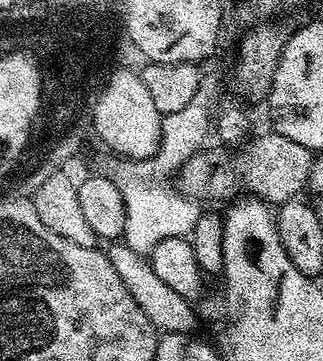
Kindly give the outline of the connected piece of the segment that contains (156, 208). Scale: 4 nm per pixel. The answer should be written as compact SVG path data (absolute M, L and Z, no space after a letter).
M210 72L201 76L193 100L177 112L162 115L161 140L157 152L151 158L131 160L126 163L124 174L114 175L117 188L125 200L125 232L122 241L127 243L133 252L150 256L161 240L170 238L187 238L194 232L194 225L201 215L200 203L171 187L170 178L180 173L181 168L194 159L208 145L207 133L213 130L213 110L211 101L219 92L219 78Z

